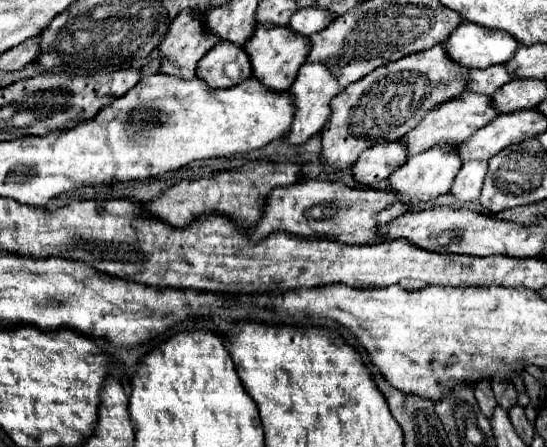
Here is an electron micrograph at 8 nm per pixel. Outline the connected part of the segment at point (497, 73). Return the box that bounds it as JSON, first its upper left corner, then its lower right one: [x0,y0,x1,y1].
[467,65,511,95]

